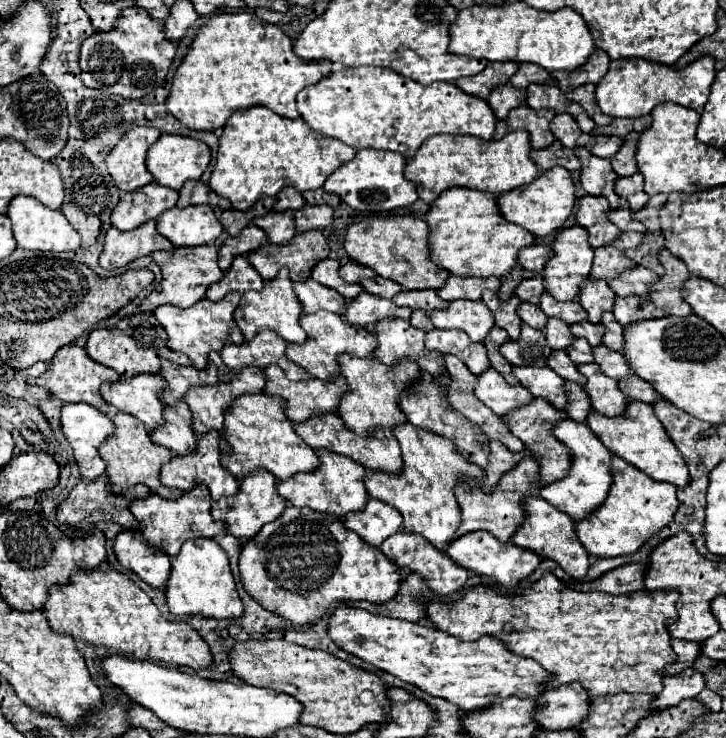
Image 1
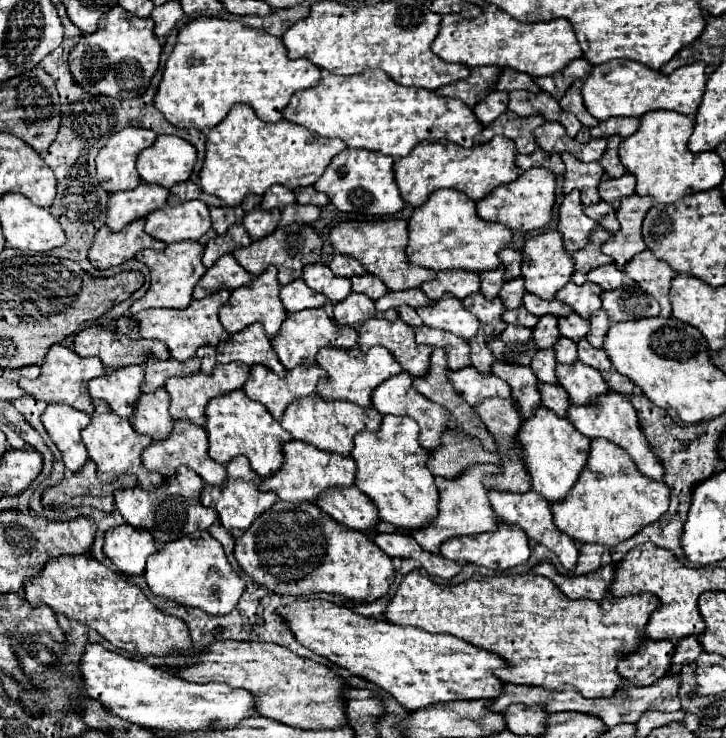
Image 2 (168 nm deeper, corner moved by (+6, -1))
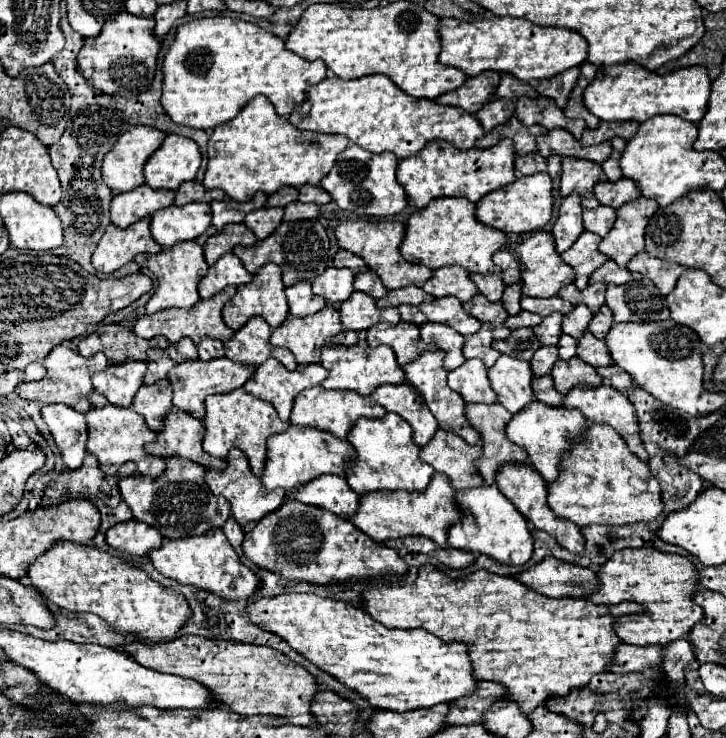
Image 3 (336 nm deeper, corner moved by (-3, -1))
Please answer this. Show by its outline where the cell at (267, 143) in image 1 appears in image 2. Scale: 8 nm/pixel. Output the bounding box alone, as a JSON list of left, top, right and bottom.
[200,104,346,206]

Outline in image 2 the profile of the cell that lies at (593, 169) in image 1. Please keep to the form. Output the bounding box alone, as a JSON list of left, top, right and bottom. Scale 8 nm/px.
[562,152,604,204]

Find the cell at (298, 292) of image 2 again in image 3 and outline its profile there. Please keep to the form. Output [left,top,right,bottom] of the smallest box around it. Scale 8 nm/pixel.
[285,282,325,318]

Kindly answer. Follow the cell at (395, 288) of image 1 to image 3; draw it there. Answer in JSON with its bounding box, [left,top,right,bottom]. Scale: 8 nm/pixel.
[353,270,387,300]

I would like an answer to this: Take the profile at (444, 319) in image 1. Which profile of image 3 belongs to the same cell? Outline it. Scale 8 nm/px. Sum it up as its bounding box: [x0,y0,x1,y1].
[419,296,481,336]

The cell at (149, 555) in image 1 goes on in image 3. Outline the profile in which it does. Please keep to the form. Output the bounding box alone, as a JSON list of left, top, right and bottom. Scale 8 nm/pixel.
[105,520,163,556]

